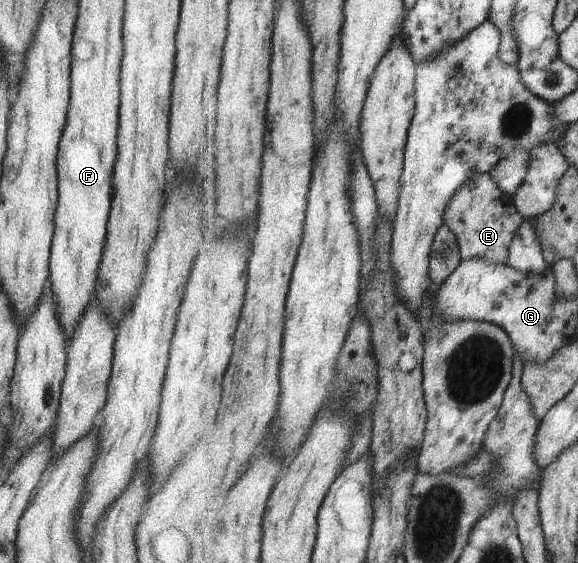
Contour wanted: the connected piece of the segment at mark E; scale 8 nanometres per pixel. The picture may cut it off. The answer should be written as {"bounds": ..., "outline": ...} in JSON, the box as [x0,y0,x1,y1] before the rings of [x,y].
{"bounds":[444,173,525,265],"outline":[[[476,173],[458,189],[444,213],[444,224],[452,230],[460,245],[459,251],[462,263],[472,259],[484,259],[494,264],[507,265],[510,258],[511,242],[515,239],[525,220],[524,215],[517,209],[513,196],[509,197],[507,193],[503,193],[497,187],[497,183],[491,179],[491,175],[480,173]]]}

